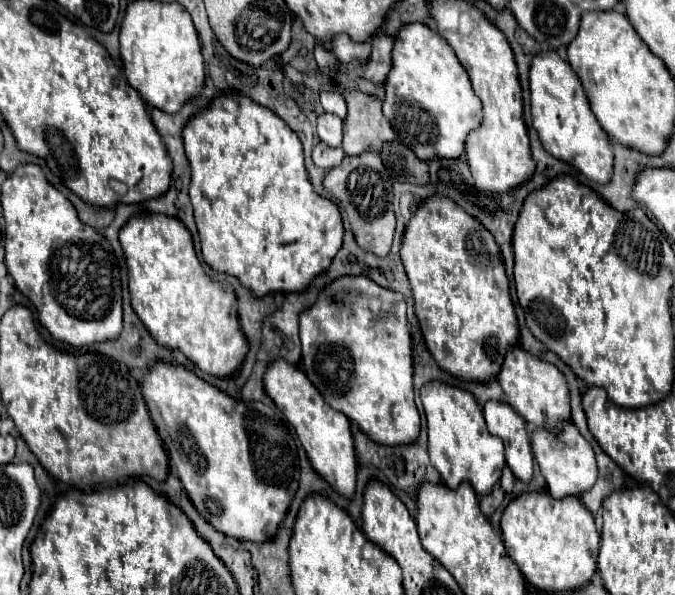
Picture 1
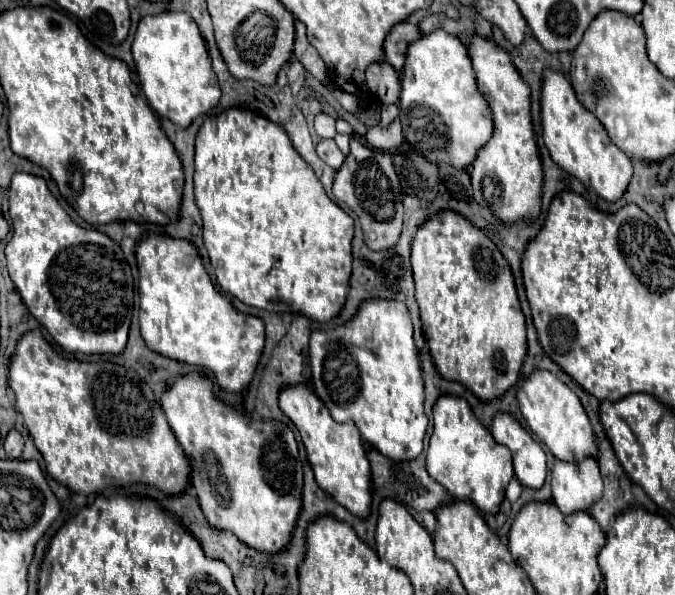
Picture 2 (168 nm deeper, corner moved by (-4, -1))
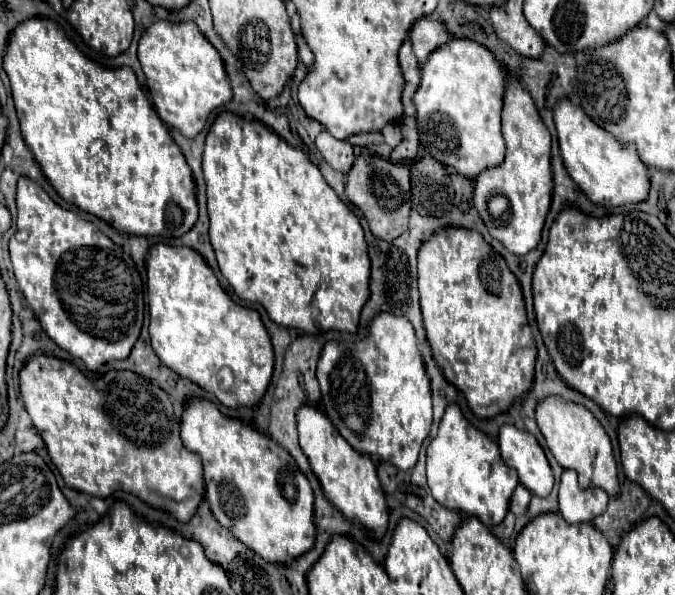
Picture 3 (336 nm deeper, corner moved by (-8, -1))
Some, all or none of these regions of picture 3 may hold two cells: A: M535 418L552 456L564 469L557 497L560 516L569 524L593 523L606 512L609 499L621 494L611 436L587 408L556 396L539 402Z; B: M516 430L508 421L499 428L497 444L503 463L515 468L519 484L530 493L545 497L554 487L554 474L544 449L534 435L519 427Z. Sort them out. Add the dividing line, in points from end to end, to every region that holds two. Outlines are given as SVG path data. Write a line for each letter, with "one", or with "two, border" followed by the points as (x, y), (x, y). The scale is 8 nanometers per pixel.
A: two, border (564, 469), (571, 469), (583, 488), (599, 487), (609, 498)
B: one

